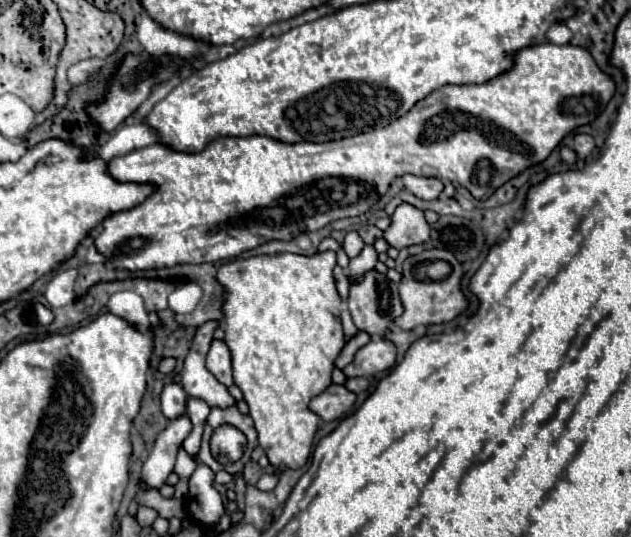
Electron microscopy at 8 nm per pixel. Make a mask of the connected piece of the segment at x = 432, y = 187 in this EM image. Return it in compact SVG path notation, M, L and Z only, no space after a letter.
M404 175L404 177L402 177L402 183L404 183L404 187L406 187L408 191L412 191L416 197L426 199L426 201L436 199L436 197L442 193L442 189L444 189L442 181L440 181L440 179L436 179L436 177Z

